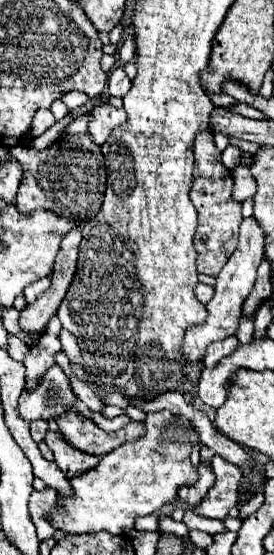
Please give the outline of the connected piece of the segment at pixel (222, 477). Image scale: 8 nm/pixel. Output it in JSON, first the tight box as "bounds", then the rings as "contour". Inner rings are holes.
{"bounds":[193,454,241,520],"contour":[[[217,454],[211,458],[211,464],[213,464],[213,472],[217,476],[217,482],[209,490],[205,500],[196,505],[193,511],[204,517],[219,518],[221,520],[229,514],[229,510],[233,506],[241,504],[241,490],[239,490],[241,470],[239,470],[239,466],[235,468],[233,462],[227,462],[225,458],[217,456]],[[213,502],[217,506],[213,506]],[[213,508],[217,508],[217,512]],[[219,508],[223,508],[223,512]]]}

